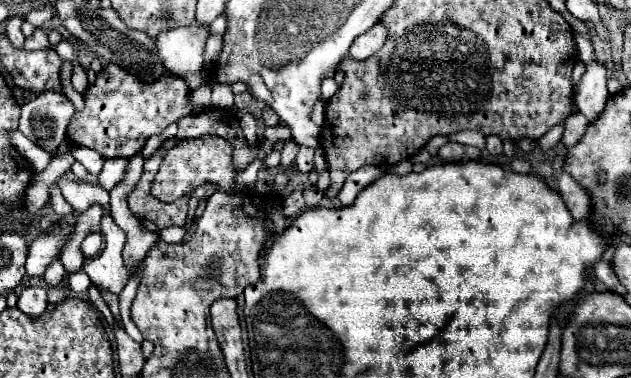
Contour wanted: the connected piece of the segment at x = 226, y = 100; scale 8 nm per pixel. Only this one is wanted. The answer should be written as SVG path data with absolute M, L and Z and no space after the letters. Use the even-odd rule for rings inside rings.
M220 85L212 91L212 105L214 107L234 107L234 95L228 85Z

